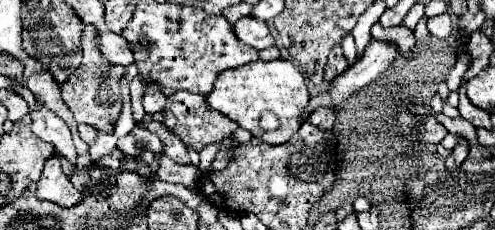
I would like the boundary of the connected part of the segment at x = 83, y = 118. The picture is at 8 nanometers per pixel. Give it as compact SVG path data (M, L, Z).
M83 29L83 39L81 39L83 61L81 61L81 67L75 69L73 75L69 77L69 81L61 87L61 95L63 95L65 105L75 115L77 123L87 123L95 129L103 129L103 131L111 133L113 131L111 123L117 119L117 113L121 111L119 79L123 75L123 67L109 65L109 61L105 61L105 57L101 57L101 53L97 53L97 43L93 41L91 31L93 29Z

